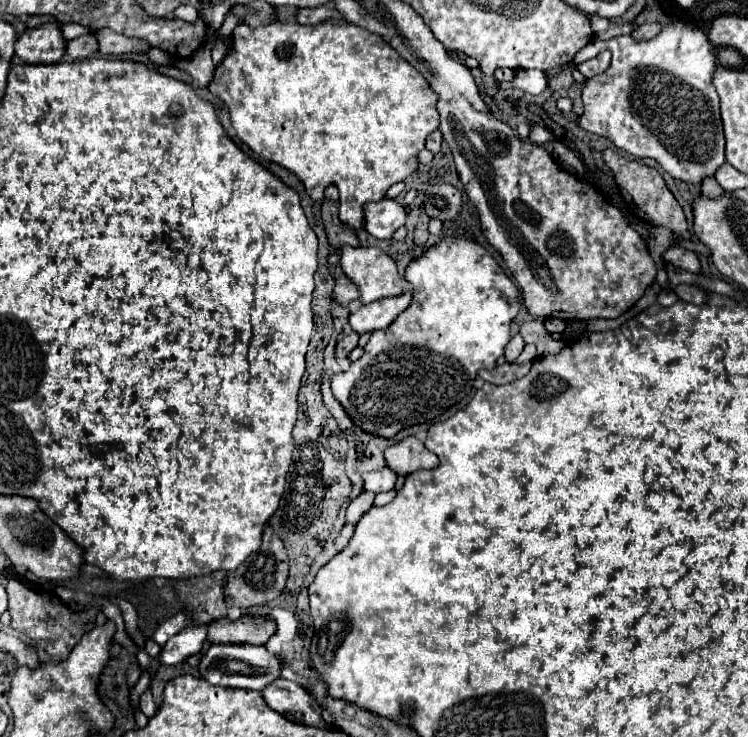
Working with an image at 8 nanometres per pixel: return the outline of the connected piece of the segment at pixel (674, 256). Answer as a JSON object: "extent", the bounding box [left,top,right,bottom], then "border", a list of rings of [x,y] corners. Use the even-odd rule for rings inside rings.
{"extent":[664,246,700,274],"border":[[[674,246],[664,253],[664,261],[676,267],[700,274],[700,261],[698,255],[685,248]]]}

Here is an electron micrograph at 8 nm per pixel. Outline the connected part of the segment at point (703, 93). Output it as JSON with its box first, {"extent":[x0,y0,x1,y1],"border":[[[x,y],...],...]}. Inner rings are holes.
{"extent":[578,22,724,184],"border":[[[674,22],[664,26],[664,32],[652,40],[634,40],[626,34],[598,42],[598,46],[606,46],[612,52],[612,62],[606,72],[586,80],[582,88],[584,114],[578,118],[578,126],[608,138],[618,150],[634,158],[656,160],[672,178],[700,184],[704,176],[714,174],[716,168],[724,164],[724,134],[720,100],[712,88],[716,54],[706,34],[690,24]]]}

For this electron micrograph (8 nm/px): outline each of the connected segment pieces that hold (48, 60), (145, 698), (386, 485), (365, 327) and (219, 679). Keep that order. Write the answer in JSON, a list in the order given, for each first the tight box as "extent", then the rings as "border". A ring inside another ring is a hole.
[{"extent":[16,22,64,64],"border":[[[58,22],[24,30],[16,40],[16,56],[26,64],[54,64],[64,56],[64,36]]]},{"extent":[139,687,158,719],"border":[[[150,687],[142,694],[139,700],[140,710],[150,719],[156,713],[158,706],[153,700]]]},{"extent":[364,466,396,492],"border":[[[384,466],[380,470],[372,470],[372,472],[366,472],[364,476],[364,490],[372,490],[372,492],[388,492],[394,488],[396,484],[396,472],[390,468],[390,466]]]},{"extent":[348,292,410,334],"border":[[[406,292],[404,296],[392,300],[378,300],[368,306],[360,306],[360,310],[350,314],[348,322],[356,334],[388,328],[388,324],[392,324],[392,320],[396,320],[396,316],[408,308],[410,298],[410,292]]]},{"extent":[198,644,284,690],"border":[[[212,644],[198,666],[200,676],[204,674],[204,680],[208,680],[210,684],[244,688],[244,690],[264,690],[268,684],[280,678],[282,668],[284,662],[280,660],[278,654],[268,652],[266,646],[254,646],[254,644]]]}]

